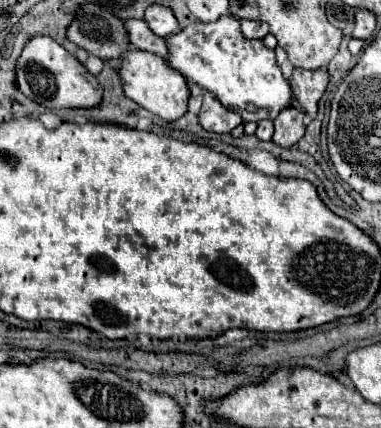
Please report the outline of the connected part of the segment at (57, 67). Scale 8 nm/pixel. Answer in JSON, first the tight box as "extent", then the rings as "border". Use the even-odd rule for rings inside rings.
{"extent":[16,35,102,109],"border":[[[36,35],[26,43],[22,55],[16,63],[16,85],[32,101],[46,105],[50,109],[68,109],[68,107],[94,107],[102,99],[102,89],[92,73],[70,55],[60,43],[46,35]]]}

